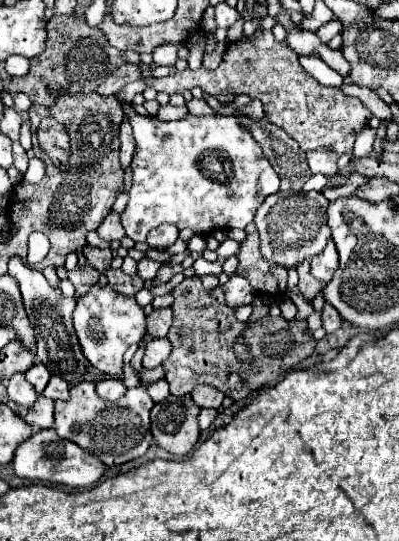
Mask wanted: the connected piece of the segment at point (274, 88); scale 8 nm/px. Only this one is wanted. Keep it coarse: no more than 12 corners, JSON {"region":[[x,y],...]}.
{"region":[[271,31],[231,43],[215,71],[134,81],[167,95],[247,93],[303,151],[353,155],[371,111],[317,83]]}

